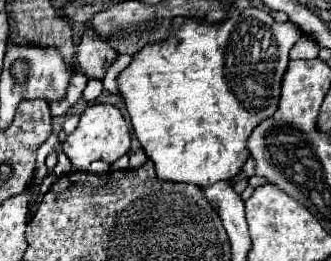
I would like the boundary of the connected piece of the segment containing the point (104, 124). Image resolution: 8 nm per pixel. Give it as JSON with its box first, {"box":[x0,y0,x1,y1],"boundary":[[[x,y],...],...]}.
{"box":[35,104,131,178],"boundary":[[[93,104],[93,106],[85,108],[85,112],[79,118],[77,130],[73,134],[69,134],[63,144],[59,144],[58,136],[51,133],[47,140],[39,146],[37,164],[35,164],[35,176],[45,178],[45,176],[41,176],[37,172],[43,170],[45,156],[55,152],[55,150],[63,150],[69,156],[69,160],[73,164],[73,170],[87,170],[93,160],[103,160],[107,164],[113,164],[123,154],[127,154],[129,148],[131,148],[131,132],[129,132],[129,126],[127,126],[123,114],[119,112],[119,108],[115,108],[111,104]]]}

